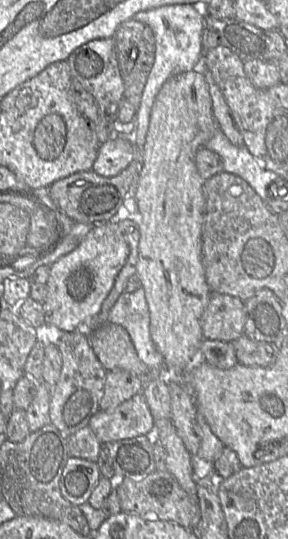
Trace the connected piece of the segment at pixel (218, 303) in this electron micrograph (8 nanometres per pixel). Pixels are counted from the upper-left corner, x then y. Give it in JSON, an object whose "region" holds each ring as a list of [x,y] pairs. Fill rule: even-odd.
{"region":[[[212,293],[201,319],[205,339],[232,342],[244,334],[244,302],[234,296]]]}

